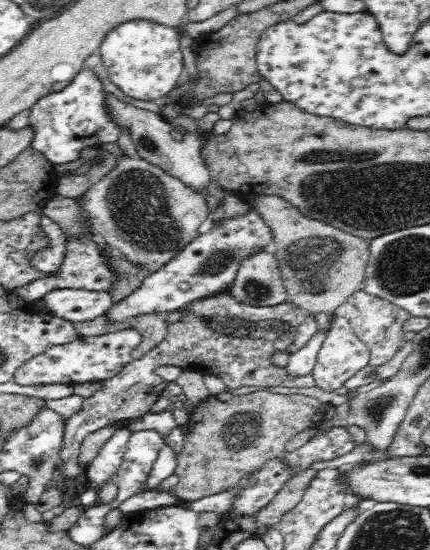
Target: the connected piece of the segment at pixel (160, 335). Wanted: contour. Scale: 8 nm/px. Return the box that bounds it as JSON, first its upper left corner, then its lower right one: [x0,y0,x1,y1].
[129,313,169,359]

